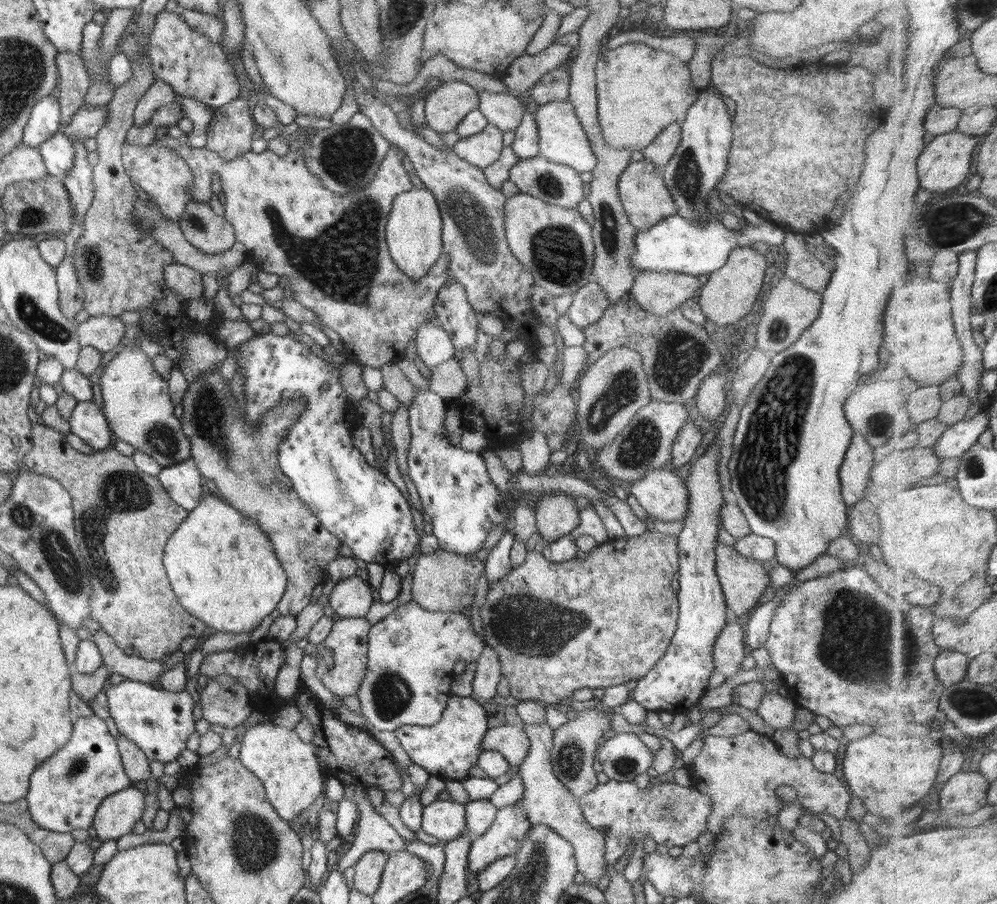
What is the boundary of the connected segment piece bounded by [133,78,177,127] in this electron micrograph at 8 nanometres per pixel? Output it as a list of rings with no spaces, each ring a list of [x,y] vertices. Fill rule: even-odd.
[[[154,78],[154,83],[148,88],[148,91],[142,95],[140,101],[136,104],[133,113],[133,124],[142,127],[152,119],[152,116],[163,107],[173,107],[174,98],[177,96],[170,85],[165,81]]]

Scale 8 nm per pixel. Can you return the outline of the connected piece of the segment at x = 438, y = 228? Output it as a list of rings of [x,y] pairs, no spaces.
[[[412,186],[410,190],[396,195],[385,228],[385,237],[392,260],[397,267],[412,280],[420,280],[440,258],[442,252],[442,227],[443,222],[434,195],[423,188]]]

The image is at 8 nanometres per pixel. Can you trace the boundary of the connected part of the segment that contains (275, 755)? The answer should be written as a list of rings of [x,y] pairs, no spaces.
[[[272,720],[250,727],[244,733],[241,754],[238,756],[247,770],[260,779],[267,799],[284,820],[292,820],[304,813],[308,817],[308,825],[314,826],[323,811],[323,808],[315,808],[314,801],[322,794],[324,774],[321,773],[319,760],[311,743],[302,741],[294,730],[278,726]]]

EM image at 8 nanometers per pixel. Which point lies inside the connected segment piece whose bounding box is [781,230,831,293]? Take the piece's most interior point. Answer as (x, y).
(802, 267)

